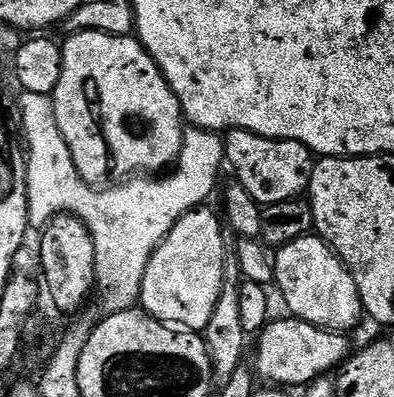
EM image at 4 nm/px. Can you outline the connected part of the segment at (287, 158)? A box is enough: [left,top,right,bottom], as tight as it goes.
[223,130,314,206]

